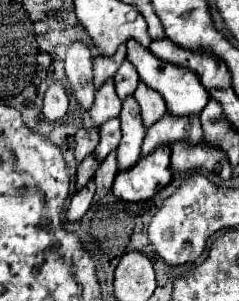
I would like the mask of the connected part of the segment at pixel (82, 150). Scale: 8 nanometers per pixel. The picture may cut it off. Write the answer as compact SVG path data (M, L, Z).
M80 128L76 132L76 160L82 162L98 146L98 128Z

